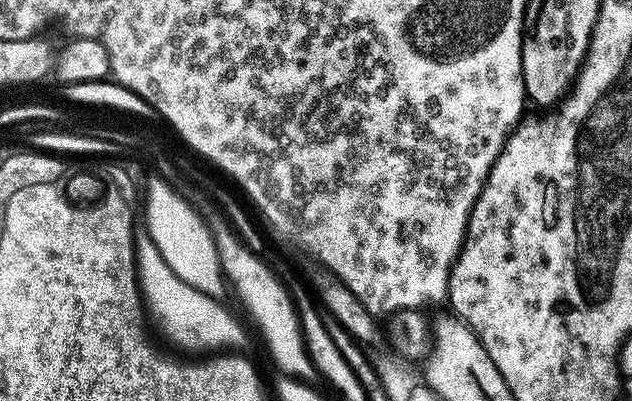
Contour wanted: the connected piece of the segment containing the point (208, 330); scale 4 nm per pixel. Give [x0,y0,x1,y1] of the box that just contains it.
[135,233,245,349]

